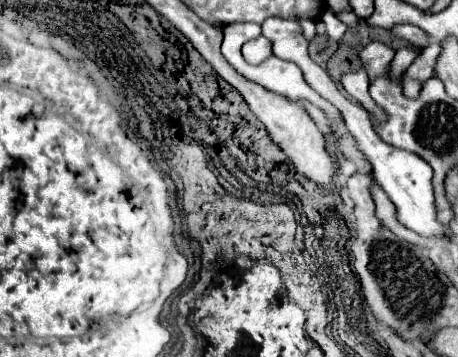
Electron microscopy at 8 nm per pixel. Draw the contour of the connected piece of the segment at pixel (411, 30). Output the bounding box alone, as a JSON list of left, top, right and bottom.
[392,25,430,47]

